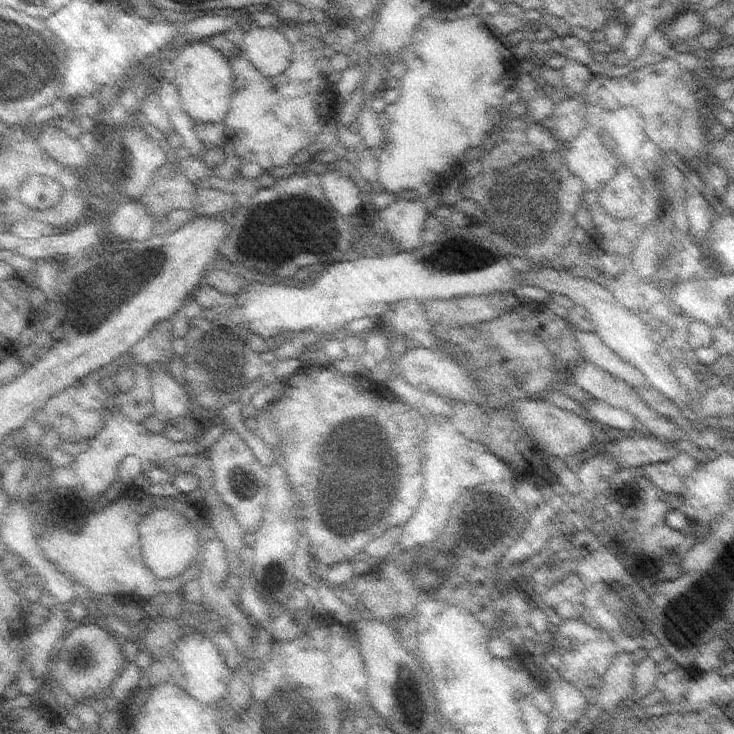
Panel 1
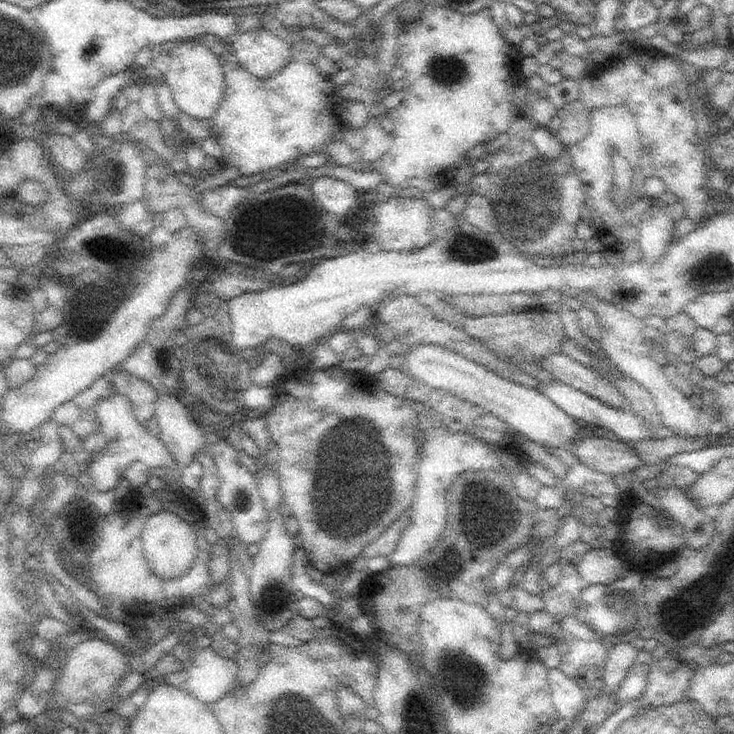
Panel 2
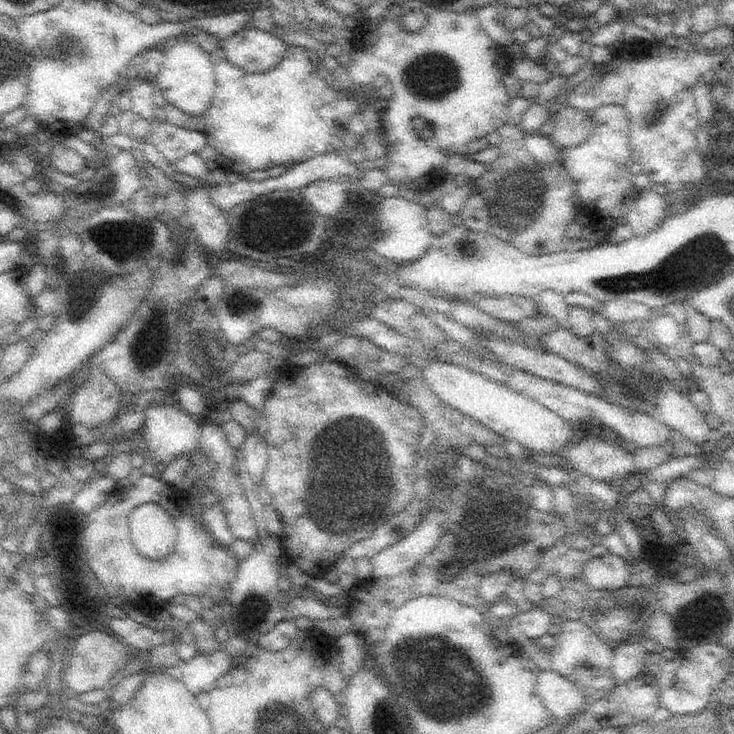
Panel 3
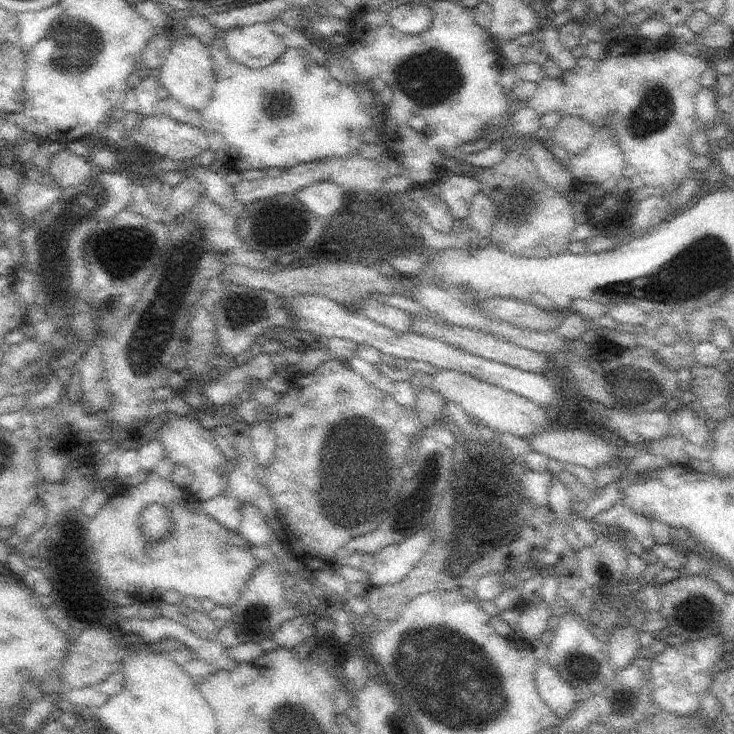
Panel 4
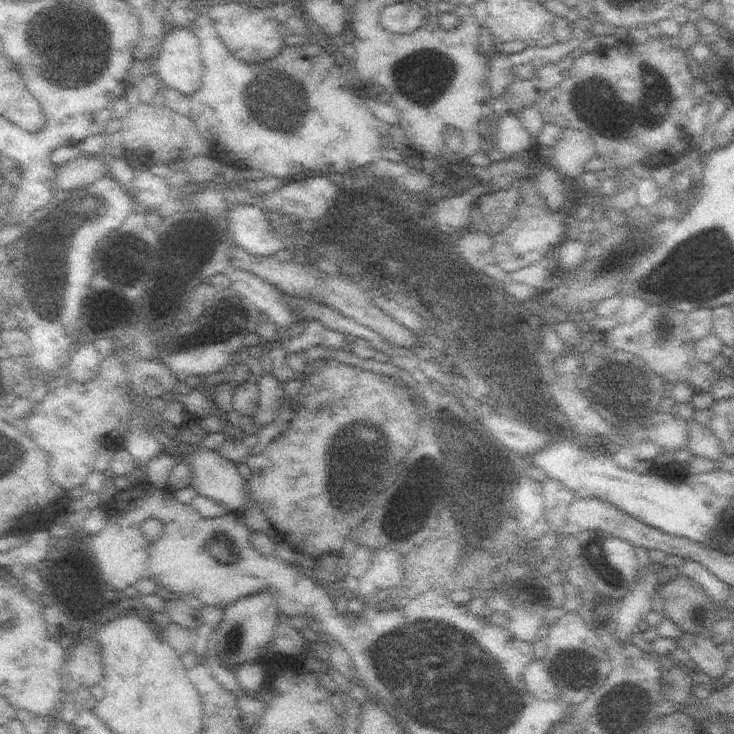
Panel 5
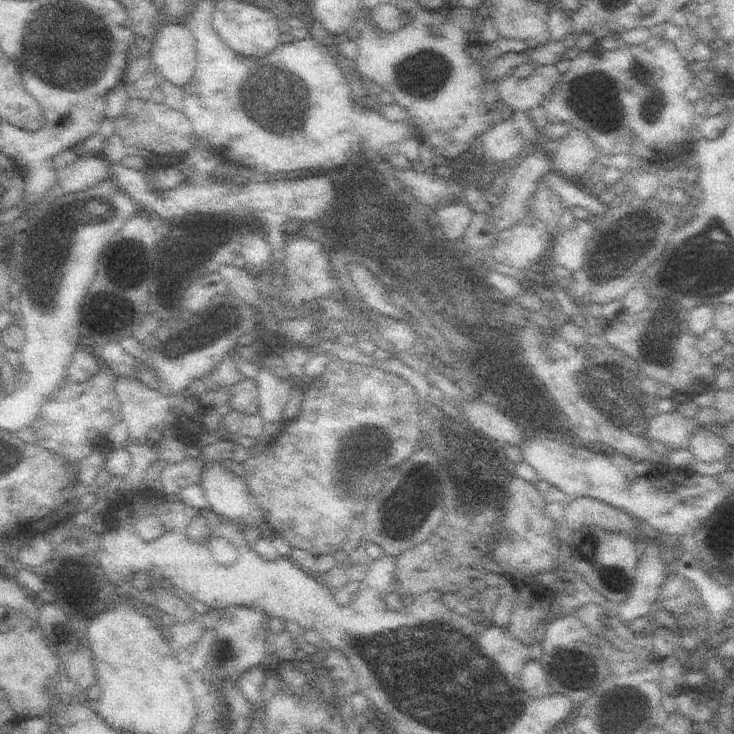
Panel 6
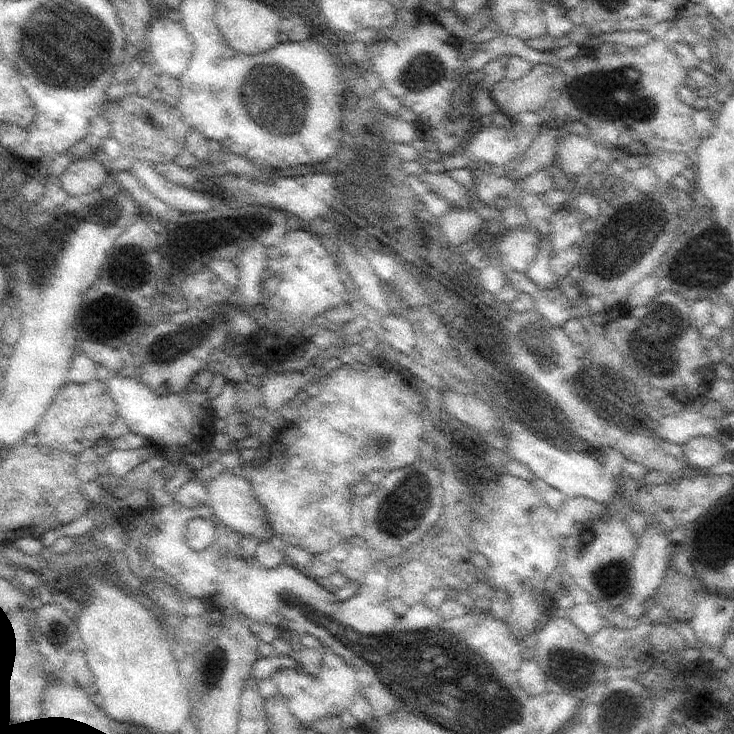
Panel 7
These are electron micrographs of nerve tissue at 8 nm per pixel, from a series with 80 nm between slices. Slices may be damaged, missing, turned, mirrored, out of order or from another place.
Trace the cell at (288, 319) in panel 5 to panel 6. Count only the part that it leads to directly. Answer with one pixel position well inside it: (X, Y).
(245, 284)

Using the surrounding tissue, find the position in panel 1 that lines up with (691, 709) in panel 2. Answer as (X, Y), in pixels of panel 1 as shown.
(696, 716)

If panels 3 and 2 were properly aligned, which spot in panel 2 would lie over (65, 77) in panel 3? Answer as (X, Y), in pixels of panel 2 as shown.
(71, 68)

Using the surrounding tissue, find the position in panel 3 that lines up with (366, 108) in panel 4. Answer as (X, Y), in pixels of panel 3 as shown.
(365, 110)

